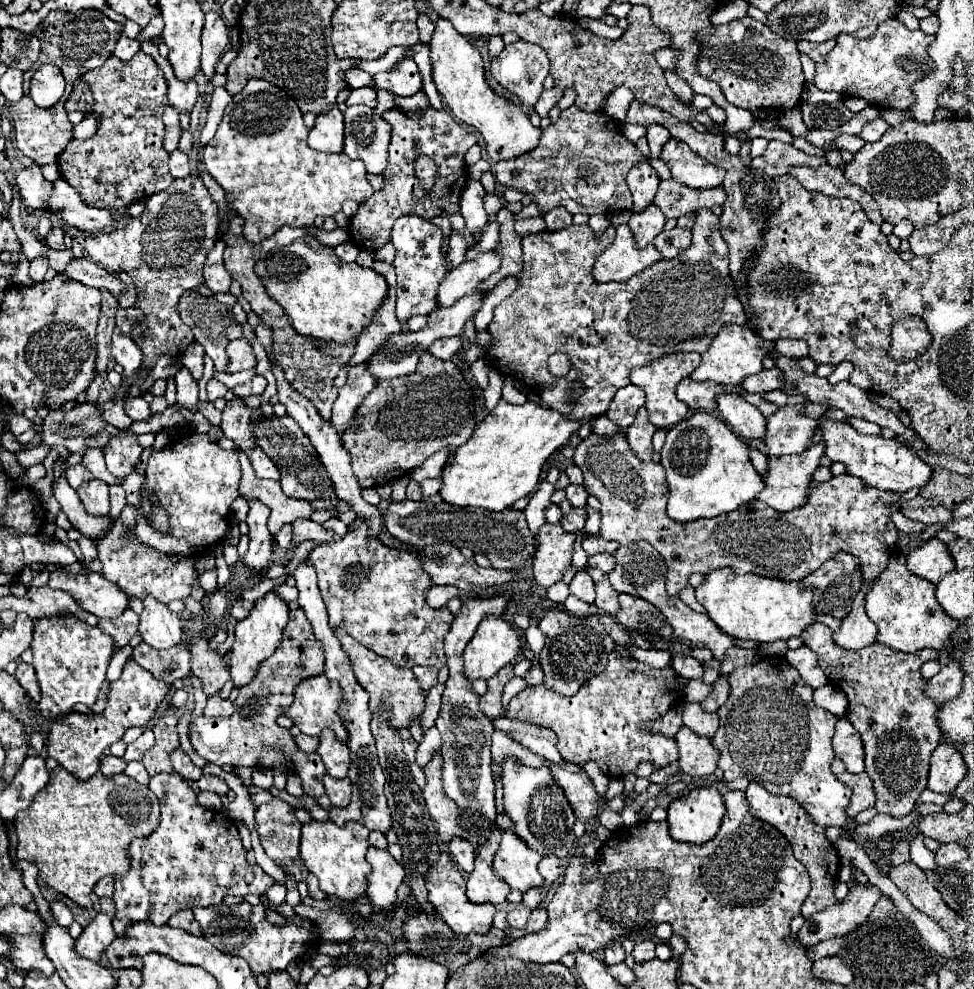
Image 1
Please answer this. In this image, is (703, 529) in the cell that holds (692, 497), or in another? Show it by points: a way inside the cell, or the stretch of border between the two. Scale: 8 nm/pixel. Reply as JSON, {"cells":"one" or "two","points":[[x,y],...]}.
{"cells":"two","points":[[671,519],[673,520],[673,523],[687,524],[695,523],[696,520],[716,518],[716,516],[721,516],[727,513]]}

